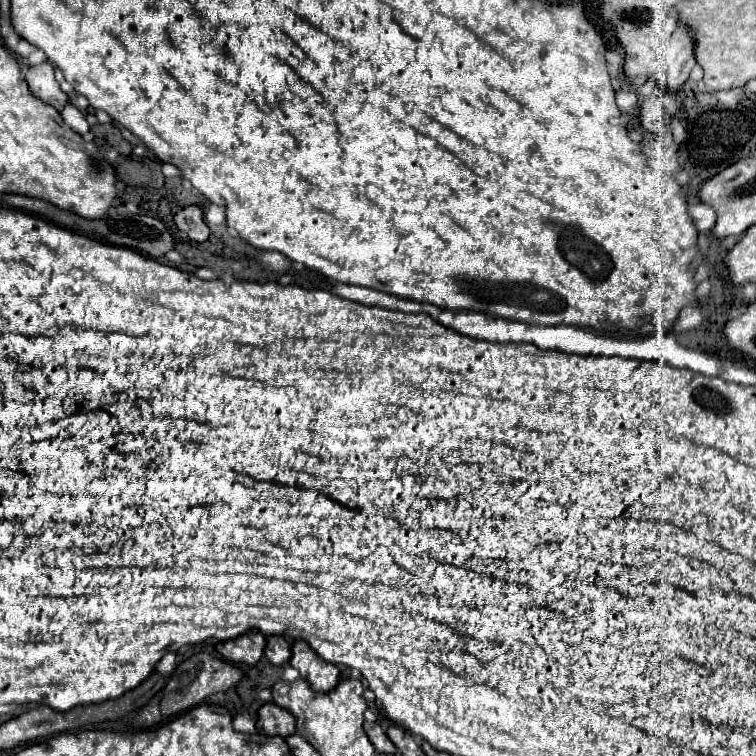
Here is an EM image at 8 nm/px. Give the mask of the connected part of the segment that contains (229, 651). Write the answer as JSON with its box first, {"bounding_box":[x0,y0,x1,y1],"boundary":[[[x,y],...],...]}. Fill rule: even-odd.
{"bounding_box":[217,630,265,664],"boundary":[[[249,630],[237,638],[217,642],[217,652],[231,662],[255,664],[265,648],[265,636],[259,630]]]}

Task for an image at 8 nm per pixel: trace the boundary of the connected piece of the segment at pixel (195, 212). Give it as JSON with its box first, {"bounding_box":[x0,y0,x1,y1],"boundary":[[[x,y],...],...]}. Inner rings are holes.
{"bounding_box":[175,204,209,242],"boundary":[[[191,204],[191,206],[185,206],[183,210],[179,210],[175,214],[175,224],[179,230],[185,230],[189,234],[189,238],[193,238],[197,242],[203,242],[209,238],[209,226],[205,224],[203,210],[197,204]]]}

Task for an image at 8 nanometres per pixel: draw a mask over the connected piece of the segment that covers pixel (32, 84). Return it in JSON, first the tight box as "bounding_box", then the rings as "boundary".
{"bounding_box":[25,62,67,110],"boundary":[[[49,62],[31,66],[25,74],[25,80],[27,80],[31,92],[35,96],[39,96],[43,102],[47,102],[49,106],[55,106],[57,110],[61,110],[67,104],[67,96],[65,96],[65,92],[61,92],[61,88],[57,88],[57,80],[53,76],[53,66]]]}

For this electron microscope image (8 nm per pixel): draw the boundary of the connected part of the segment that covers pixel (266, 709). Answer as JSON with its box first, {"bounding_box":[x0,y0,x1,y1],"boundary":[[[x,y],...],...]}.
{"bounding_box":[259,702,295,738],"boundary":[[[267,702],[259,708],[259,728],[267,736],[287,738],[295,734],[295,716],[289,710]]]}

